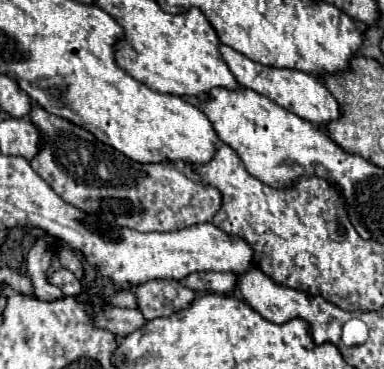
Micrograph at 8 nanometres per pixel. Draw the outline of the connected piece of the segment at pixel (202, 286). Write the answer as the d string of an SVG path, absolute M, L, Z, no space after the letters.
M195 272L179 282L191 290L197 290L197 292L233 294L235 278L237 276L233 272Z

